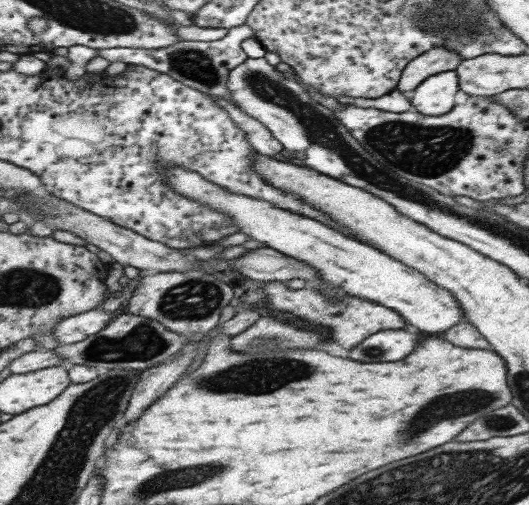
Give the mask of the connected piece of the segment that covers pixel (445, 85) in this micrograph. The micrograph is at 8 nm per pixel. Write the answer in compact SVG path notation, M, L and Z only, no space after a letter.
M454 70L426 77L413 90L411 109L425 116L439 116L454 106L454 93L459 85Z

